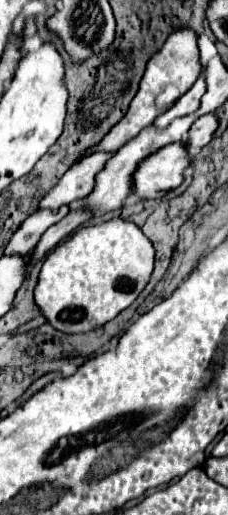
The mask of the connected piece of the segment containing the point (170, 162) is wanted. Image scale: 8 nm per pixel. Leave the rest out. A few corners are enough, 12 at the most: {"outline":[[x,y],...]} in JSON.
{"outline":[[185,142],[165,146],[139,164],[135,194],[163,198],[189,168]]}

